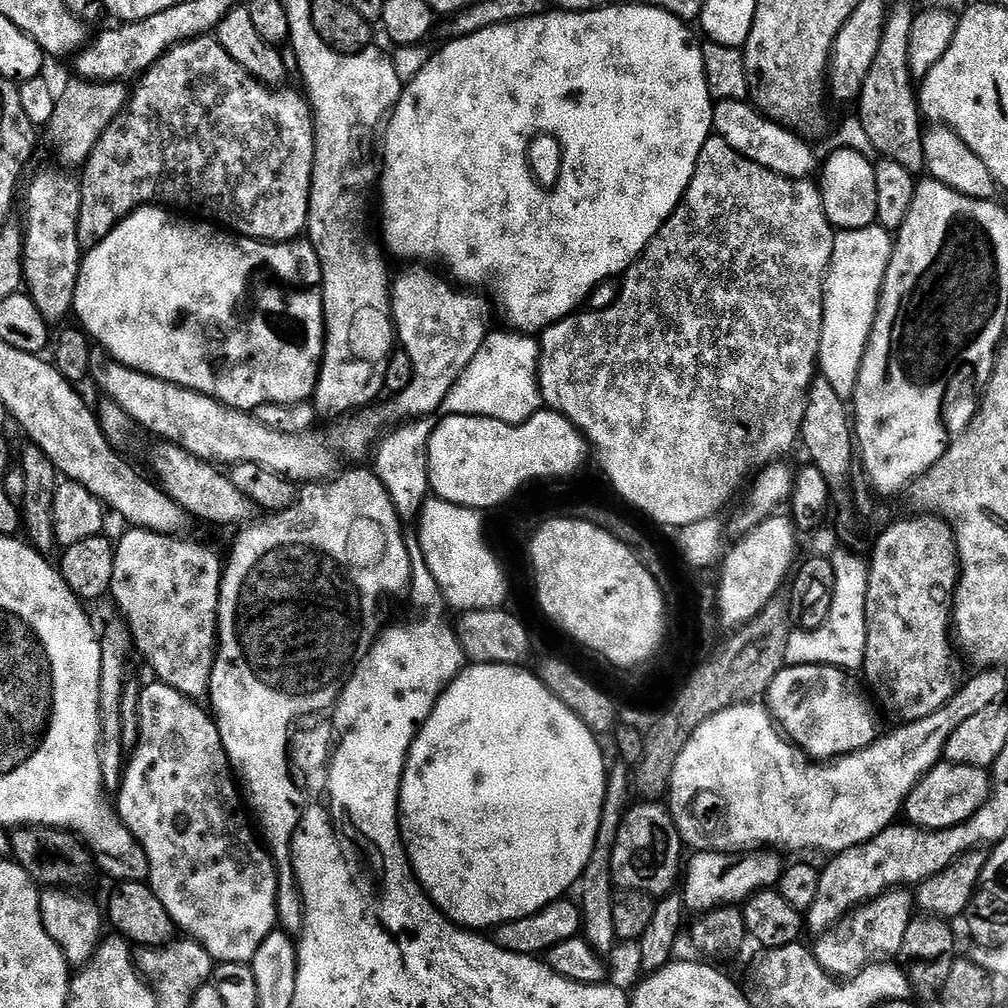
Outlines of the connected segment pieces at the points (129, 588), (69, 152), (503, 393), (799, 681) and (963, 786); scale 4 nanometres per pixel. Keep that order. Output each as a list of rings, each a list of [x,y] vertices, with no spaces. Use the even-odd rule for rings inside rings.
[[[129,527],[115,545],[111,599],[116,599],[119,614],[131,630],[135,643],[148,653],[157,681],[178,690],[189,700],[200,702],[209,695],[218,647],[216,611],[220,605],[220,579],[224,576],[222,556],[208,544],[187,540],[187,535],[167,536],[150,529]]]
[[[74,78],[57,95],[54,114],[46,127],[46,133],[54,146],[56,156],[68,170],[80,169],[87,165],[97,142],[104,136],[110,125],[127,109],[129,89],[123,81],[90,81]]]
[[[519,330],[489,331],[484,345],[474,354],[470,366],[444,399],[443,411],[450,416],[485,416],[506,424],[525,424],[541,407],[538,373],[542,353],[540,343]]]
[[[831,664],[786,666],[774,678],[774,682],[768,687],[766,693],[766,704],[772,715],[776,717],[777,721],[783,722],[786,728],[786,723],[788,723],[787,731],[790,733],[791,739],[799,744],[809,756],[820,762],[827,761],[829,758],[846,756],[850,752],[861,752],[862,749],[869,748],[882,732],[879,722],[876,721],[877,709],[874,707],[869,693],[863,687],[860,689],[843,672],[844,670],[843,667]]]
[[[940,762],[916,783],[916,789],[908,795],[902,812],[905,817],[908,815],[909,825],[921,830],[940,832],[944,828],[953,828],[967,822],[989,795],[990,776],[985,769]]]

